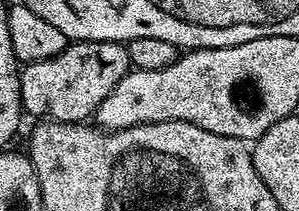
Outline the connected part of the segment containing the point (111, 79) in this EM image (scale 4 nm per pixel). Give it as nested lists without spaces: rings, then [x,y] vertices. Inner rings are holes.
[[[116,40],[71,42],[55,58],[31,62],[20,69],[21,107],[28,115],[30,112],[37,116],[33,118],[62,120],[68,124],[85,122],[130,71],[124,43]]]

